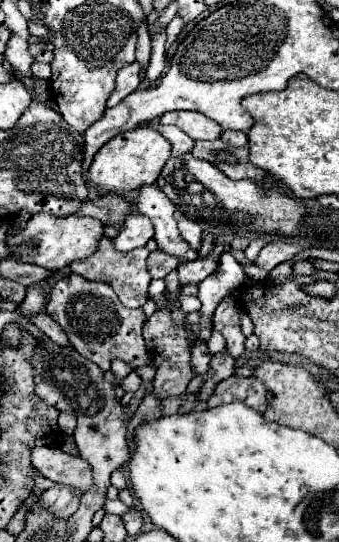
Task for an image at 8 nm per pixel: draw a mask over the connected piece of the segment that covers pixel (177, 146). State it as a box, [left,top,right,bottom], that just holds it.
[157,125,193,155]

